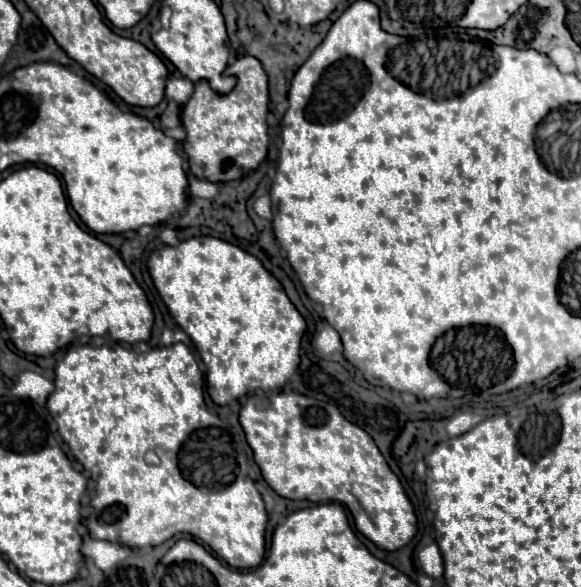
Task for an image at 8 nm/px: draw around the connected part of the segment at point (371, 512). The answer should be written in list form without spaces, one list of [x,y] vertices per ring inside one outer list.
[[[296,392],[254,394],[240,410],[240,426],[254,452],[254,462],[258,464],[262,478],[278,496],[344,504],[354,518],[356,530],[382,550],[398,550],[416,534],[416,516],[398,476],[390,470],[374,440],[362,428],[350,424],[336,406]]]

